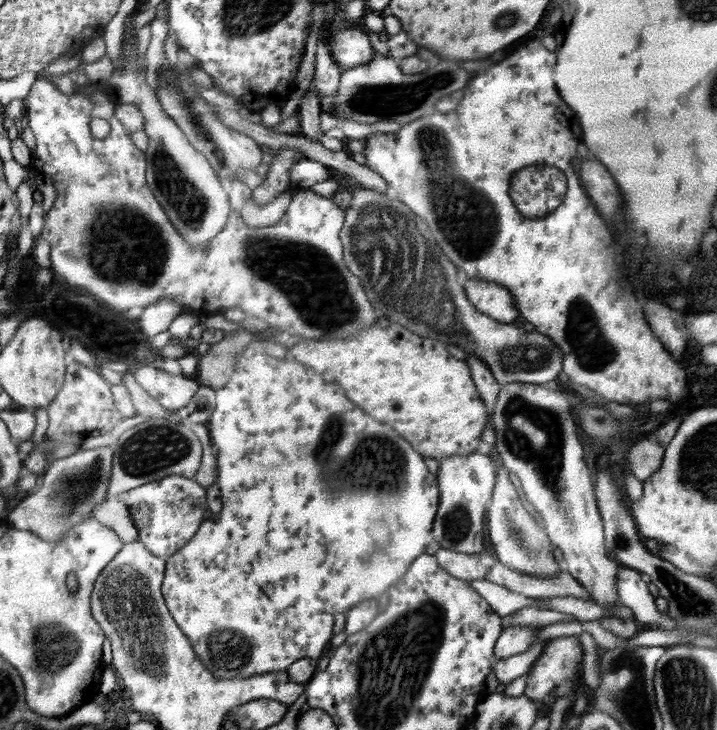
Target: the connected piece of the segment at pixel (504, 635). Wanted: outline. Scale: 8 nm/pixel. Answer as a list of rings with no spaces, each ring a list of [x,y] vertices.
[[[507,626],[495,642],[495,658],[508,658],[528,650],[542,626]]]

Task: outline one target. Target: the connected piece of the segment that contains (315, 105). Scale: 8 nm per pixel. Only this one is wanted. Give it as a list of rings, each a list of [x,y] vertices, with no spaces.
[[[312,88],[304,91],[302,103],[296,111],[300,117],[301,132],[314,140],[325,142],[328,138],[325,132],[320,128],[321,96]]]

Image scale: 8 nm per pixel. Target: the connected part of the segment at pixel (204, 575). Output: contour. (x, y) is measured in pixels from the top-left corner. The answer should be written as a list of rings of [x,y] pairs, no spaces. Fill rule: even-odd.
[[[220,513],[209,514],[196,534],[165,561],[161,586],[165,605],[190,640],[204,668],[215,678],[234,680],[286,671],[293,662],[305,656],[318,661],[329,648],[334,614],[345,614],[352,608],[320,610],[320,606],[324,606],[320,598],[312,598],[312,602],[308,602],[308,598],[296,598],[296,590],[292,590],[292,586],[268,586],[268,582],[260,582],[256,574],[260,574],[260,570],[256,570],[252,554],[240,554],[240,550],[236,550],[236,542],[232,542],[232,530],[220,522]]]

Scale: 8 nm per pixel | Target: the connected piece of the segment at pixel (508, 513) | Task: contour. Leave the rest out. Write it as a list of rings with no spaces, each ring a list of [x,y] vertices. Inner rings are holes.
[[[500,465],[496,469],[495,485],[492,501],[487,507],[486,522],[488,522],[488,536],[494,544],[494,552],[498,562],[508,568],[527,574],[528,576],[554,576],[560,569],[554,559],[554,546],[546,534],[544,527],[536,523],[532,516],[524,509],[520,497],[510,479],[509,470]]]

